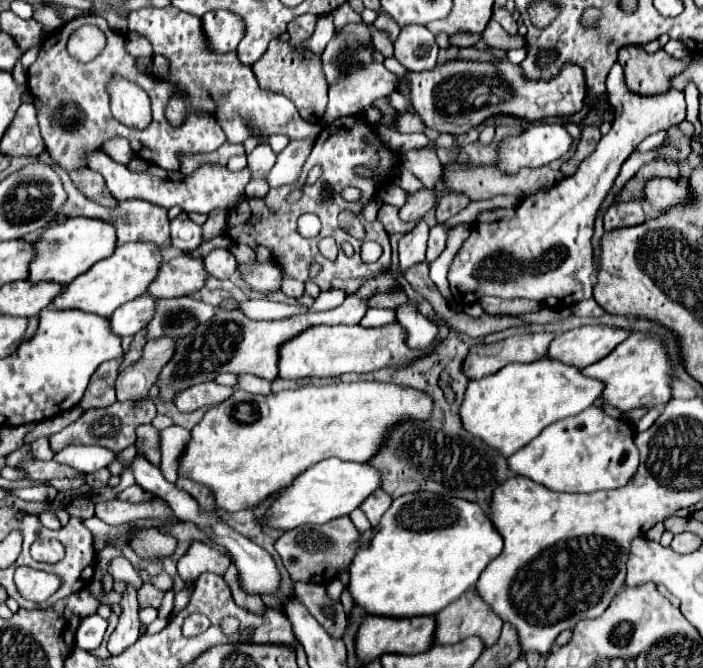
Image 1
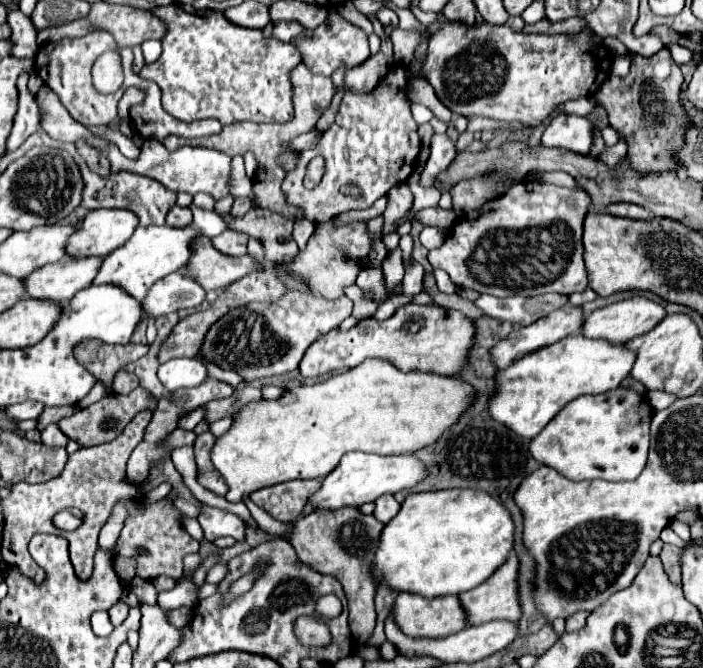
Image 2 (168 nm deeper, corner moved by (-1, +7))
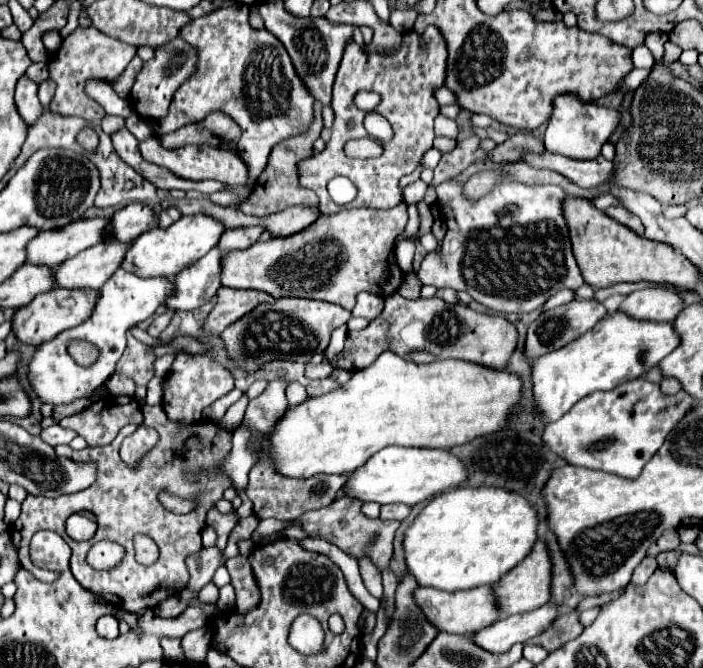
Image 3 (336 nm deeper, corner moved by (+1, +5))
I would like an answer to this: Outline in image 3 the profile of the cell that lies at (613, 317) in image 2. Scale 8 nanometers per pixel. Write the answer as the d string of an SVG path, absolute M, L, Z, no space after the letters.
M654 285L642 291L630 293L624 299L620 311L628 311L630 315L636 315L640 319L674 321L682 311L682 307L684 307L684 301L680 299L676 287Z

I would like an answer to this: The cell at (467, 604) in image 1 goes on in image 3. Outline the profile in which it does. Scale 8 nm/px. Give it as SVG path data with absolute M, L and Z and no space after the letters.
M538 541L534 551L512 571L508 571L498 583L496 583L496 599L500 605L500 611L504 615L514 615L514 613L526 613L534 611L550 601L550 589L552 589L552 561L550 561L550 551L544 541Z

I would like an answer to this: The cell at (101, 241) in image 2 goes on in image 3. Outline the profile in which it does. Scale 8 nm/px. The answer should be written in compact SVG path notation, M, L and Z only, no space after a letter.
M130 203L114 213L108 229L110 229L110 237L124 239L124 243L130 243L142 233L150 231L156 223L158 223L158 215L152 213L152 209L146 203Z

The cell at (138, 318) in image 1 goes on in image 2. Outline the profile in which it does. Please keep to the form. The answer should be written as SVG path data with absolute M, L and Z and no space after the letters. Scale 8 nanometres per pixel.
M170 273L148 289L144 301L140 301L140 309L146 317L160 317L178 309L198 307L204 301L204 295L206 291L198 283L182 273Z

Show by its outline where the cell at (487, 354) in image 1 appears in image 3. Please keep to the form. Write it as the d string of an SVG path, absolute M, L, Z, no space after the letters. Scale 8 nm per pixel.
M574 299L566 305L560 305L556 309L544 311L528 329L528 339L526 339L526 355L530 359L538 359L546 353L552 353L568 343L572 343L574 339L578 339L582 333L586 333L588 329L592 329L600 319L606 317L606 307L602 303L598 303L596 299Z

